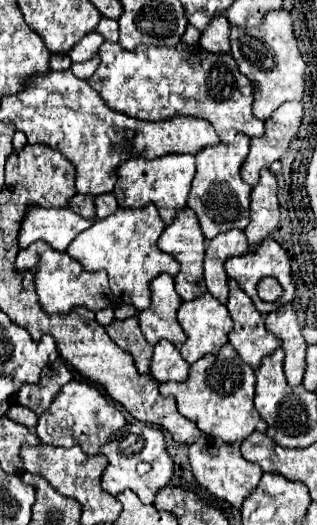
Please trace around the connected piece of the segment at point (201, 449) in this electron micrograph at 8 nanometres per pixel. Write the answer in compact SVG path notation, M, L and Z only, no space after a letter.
M204 436L190 446L190 466L196 476L196 482L212 492L216 498L230 502L234 508L240 508L242 502L256 490L256 484L262 478L262 468L258 464L246 462L236 444L224 444L222 440L212 440Z

